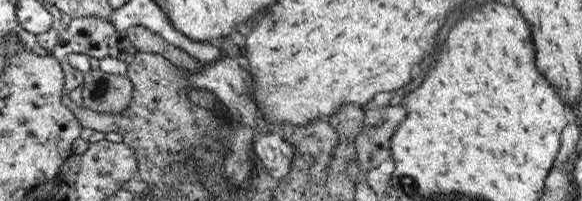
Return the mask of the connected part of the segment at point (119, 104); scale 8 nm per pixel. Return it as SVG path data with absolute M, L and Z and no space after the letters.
M90 70L83 80L83 105L92 111L114 116L129 106L133 90L134 85L127 74Z

